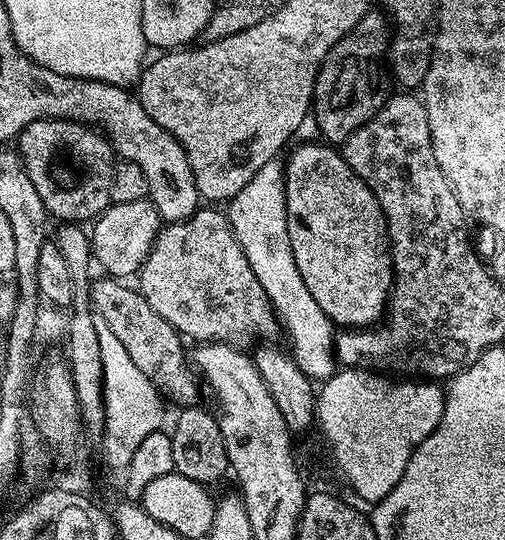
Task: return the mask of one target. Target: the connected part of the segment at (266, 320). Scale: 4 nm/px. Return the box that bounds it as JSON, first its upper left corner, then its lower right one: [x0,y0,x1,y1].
[139,209,279,345]

